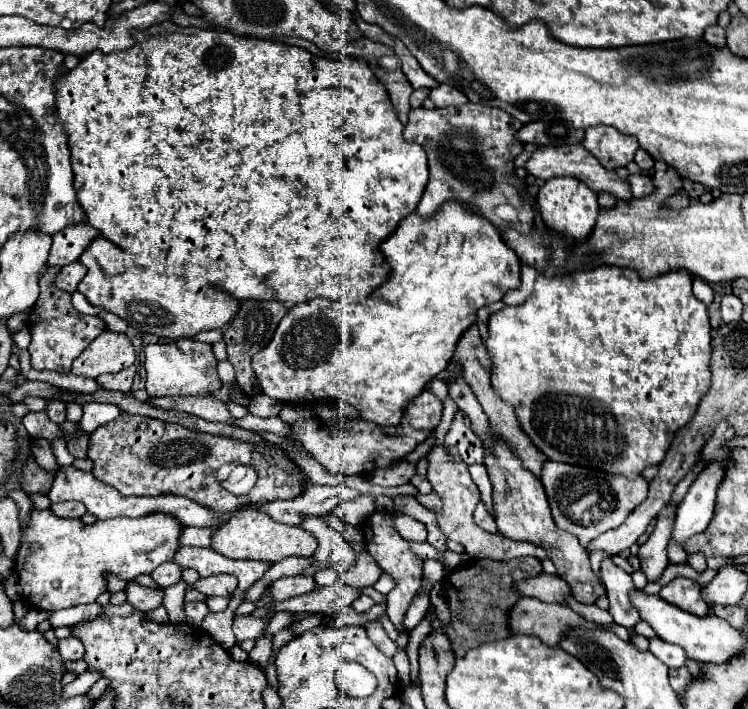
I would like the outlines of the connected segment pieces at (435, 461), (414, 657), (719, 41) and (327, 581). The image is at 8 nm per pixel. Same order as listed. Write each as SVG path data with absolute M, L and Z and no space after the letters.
M434 447L428 455L430 467L428 467L428 481L432 483L432 491L442 499L442 509L434 511L436 521L440 531L444 533L446 539L452 539L456 543L460 543L464 547L464 551L474 557L474 559L496 559L496 561L510 561L516 557L524 557L524 555L532 555L538 559L548 559L546 549L540 549L528 541L514 541L508 537L502 537L500 533L488 533L484 529L480 529L474 523L474 507L480 501L480 491L476 487L476 483L472 481L470 473L468 473L468 465L458 457L458 459L448 459L448 453L444 451L444 447Z
M426 617L410 631L409 641L406 647L410 661L410 679L412 685L417 685L419 676L418 648L424 639L430 634L432 628Z
M712 25L704 31L704 39L706 43L714 45L714 47L726 47L726 35L724 35L724 29L720 25Z
M316 571L316 573L314 573L314 581L316 581L318 585L336 585L336 583L340 583L342 579L336 577L334 571Z

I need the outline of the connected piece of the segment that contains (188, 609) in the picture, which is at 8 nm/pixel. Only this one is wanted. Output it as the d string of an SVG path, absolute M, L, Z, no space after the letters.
M196 601L196 603L184 603L184 613L188 617L190 625L200 625L202 619L208 615L208 607L204 601Z

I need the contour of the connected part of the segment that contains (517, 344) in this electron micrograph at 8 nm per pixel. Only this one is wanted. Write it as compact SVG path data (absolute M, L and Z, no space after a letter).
M600 265L596 269L580 271L564 277L540 275L536 279L532 295L522 305L504 307L492 313L488 319L486 351L492 361L492 377L490 377L492 389L494 393L498 393L500 399L504 399L516 409L516 419L522 431L548 459L586 465L608 473L620 473L620 475L626 475L628 479L636 479L646 467L658 465L664 459L674 433L692 419L700 403L700 397L704 397L704 393L708 391L708 385L710 385L708 363L712 352L711 331L706 305L692 295L692 275L682 269L668 271L652 279L640 279L638 273L632 269L620 269L610 265Z

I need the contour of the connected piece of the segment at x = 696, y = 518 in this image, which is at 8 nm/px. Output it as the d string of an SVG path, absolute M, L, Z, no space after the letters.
M708 465L702 473L698 473L696 481L690 485L686 497L676 509L672 541L684 549L690 537L704 533L712 519L716 489L720 479L724 477L724 469L720 465Z

